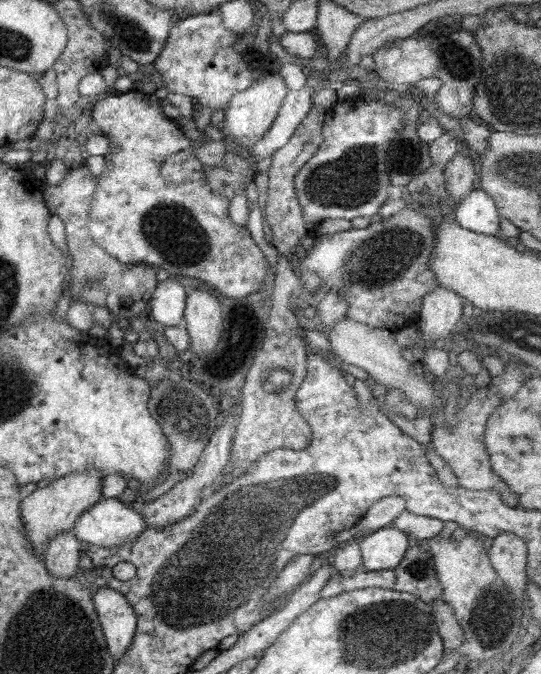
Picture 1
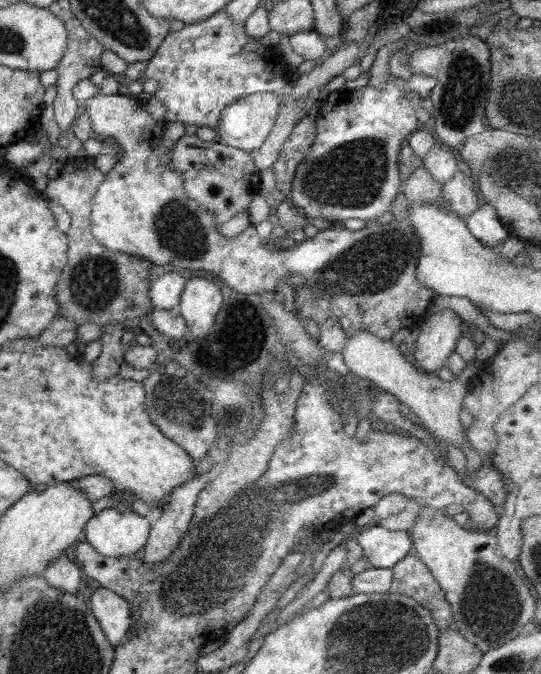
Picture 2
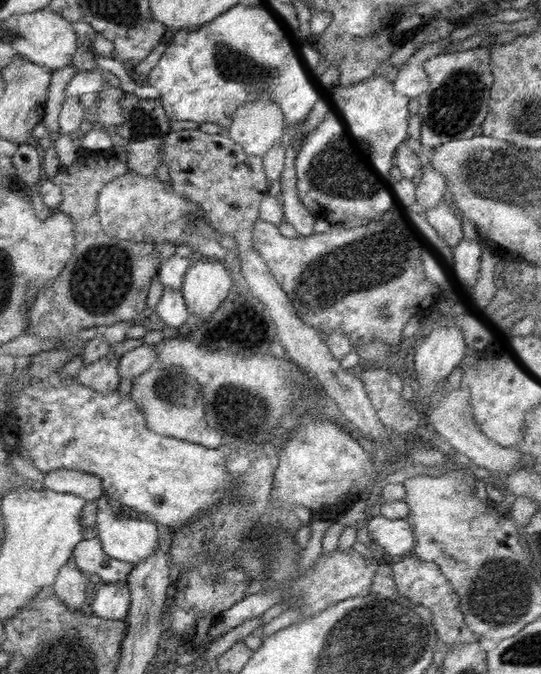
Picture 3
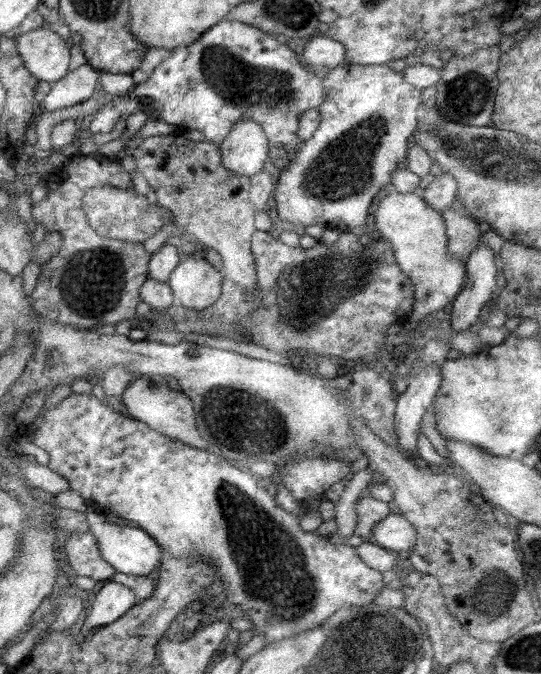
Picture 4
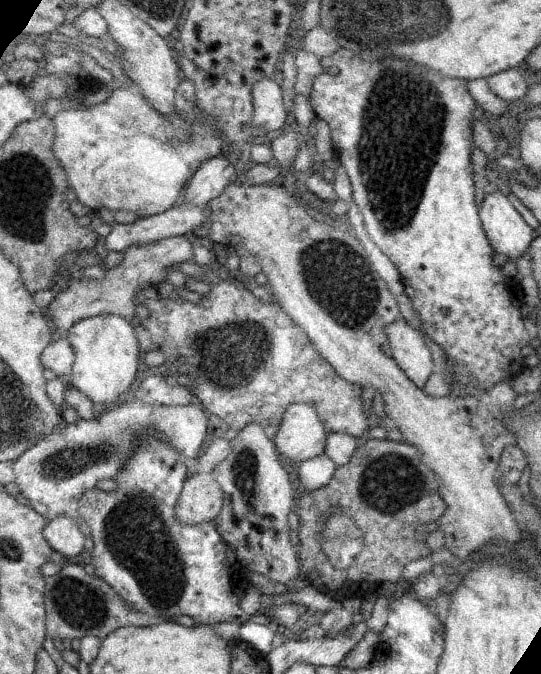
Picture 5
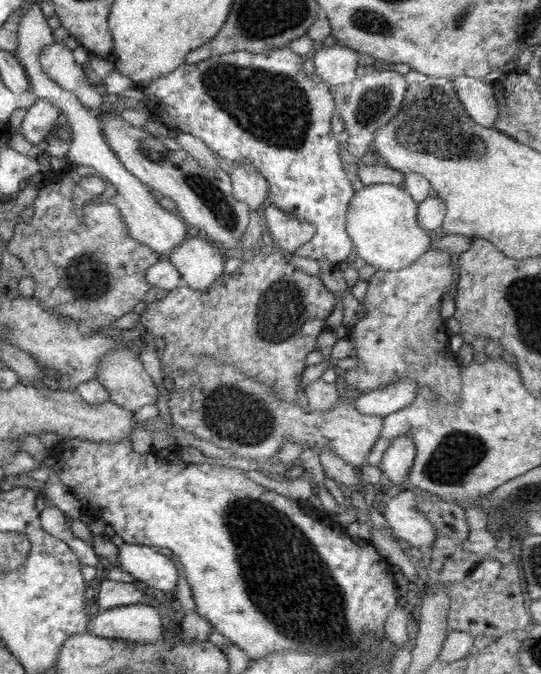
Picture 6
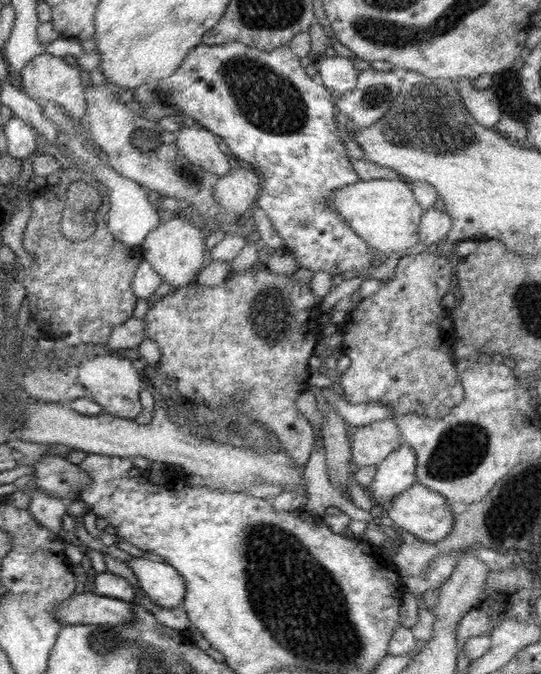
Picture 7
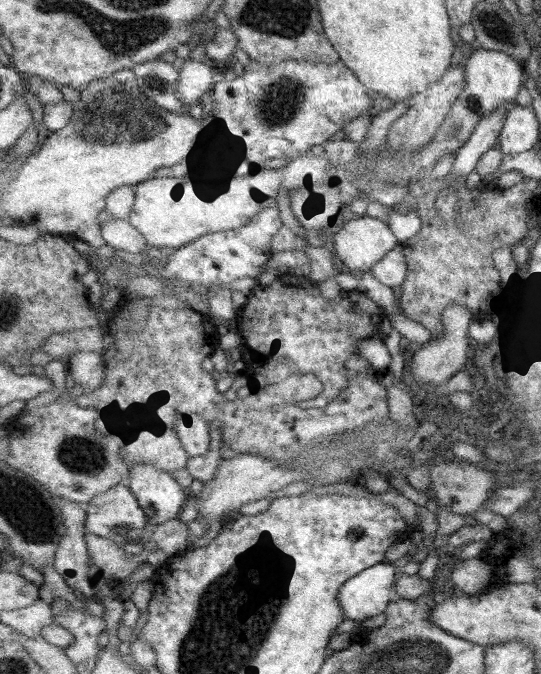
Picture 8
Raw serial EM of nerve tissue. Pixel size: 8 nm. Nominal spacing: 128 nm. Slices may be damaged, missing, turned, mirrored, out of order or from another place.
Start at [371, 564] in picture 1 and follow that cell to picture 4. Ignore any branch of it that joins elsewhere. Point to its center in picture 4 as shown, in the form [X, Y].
[395, 534]

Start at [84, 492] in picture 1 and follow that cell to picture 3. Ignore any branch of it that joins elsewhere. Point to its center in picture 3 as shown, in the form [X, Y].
[40, 528]

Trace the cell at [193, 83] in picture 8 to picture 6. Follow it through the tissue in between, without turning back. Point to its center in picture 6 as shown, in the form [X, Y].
[337, 65]

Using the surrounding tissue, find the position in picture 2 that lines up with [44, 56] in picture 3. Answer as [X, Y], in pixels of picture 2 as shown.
[36, 63]

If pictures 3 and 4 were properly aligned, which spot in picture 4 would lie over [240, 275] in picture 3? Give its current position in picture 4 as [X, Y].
[232, 281]

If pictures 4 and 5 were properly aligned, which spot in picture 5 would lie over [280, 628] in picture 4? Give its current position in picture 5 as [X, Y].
[425, 90]

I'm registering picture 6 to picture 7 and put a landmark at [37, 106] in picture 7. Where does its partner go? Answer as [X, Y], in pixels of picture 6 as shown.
[47, 98]

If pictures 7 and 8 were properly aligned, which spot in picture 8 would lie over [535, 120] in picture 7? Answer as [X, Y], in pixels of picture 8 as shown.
[2, 121]

